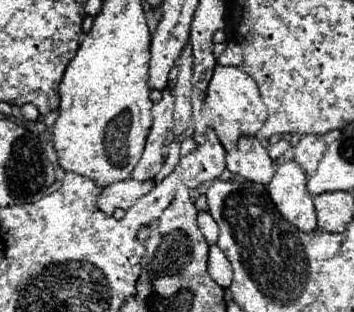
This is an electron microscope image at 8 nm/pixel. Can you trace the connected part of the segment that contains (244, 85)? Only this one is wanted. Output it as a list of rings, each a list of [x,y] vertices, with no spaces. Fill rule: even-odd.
[[[218,65],[214,69],[214,75],[208,85],[208,93],[206,93],[206,101],[204,101],[204,116],[201,109],[194,109],[194,107],[193,116],[196,120],[194,133],[196,133],[196,125],[209,127],[206,120],[208,119],[210,125],[216,129],[220,143],[226,147],[226,151],[230,151],[236,145],[238,137],[256,135],[256,131],[264,125],[268,113],[266,113],[266,105],[260,99],[258,85],[252,81],[252,77],[248,73],[244,73],[240,67]]]

